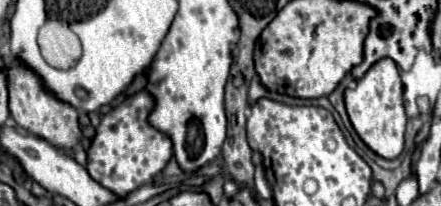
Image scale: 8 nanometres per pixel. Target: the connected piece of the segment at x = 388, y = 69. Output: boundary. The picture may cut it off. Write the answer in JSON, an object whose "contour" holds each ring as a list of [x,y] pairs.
{"contour":[[[393,59],[377,61],[363,79],[357,81],[355,89],[345,91],[345,107],[349,119],[363,139],[363,143],[373,149],[377,155],[385,159],[395,159],[401,155],[405,147],[405,129],[407,129],[407,113],[403,105],[403,81],[397,63]]]}

